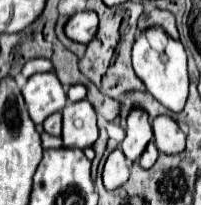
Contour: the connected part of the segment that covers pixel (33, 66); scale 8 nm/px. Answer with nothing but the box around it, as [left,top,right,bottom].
[23,59,53,77]

